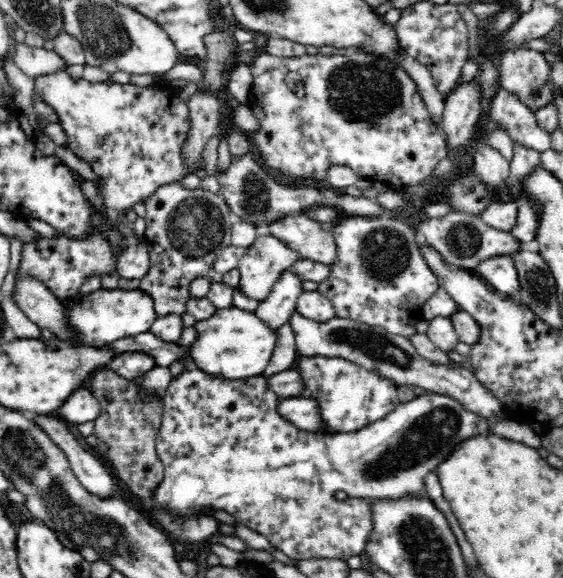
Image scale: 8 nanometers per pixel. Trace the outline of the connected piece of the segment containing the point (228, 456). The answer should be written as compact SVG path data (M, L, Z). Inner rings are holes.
M195 367L191 370L182 371L182 374L171 382L169 390L165 398L163 398L163 412L161 414L161 426L156 438L156 453L163 463L165 472L164 477L159 486L153 490L149 506L146 507L148 512L169 511L171 514L179 515L187 519L197 519L203 514L213 516L217 510L228 512L243 526L263 534L271 543L273 548L281 550L290 559L303 560L303 558L333 558L337 560L349 560L351 556L359 556L364 552L369 535L373 530L373 511L371 500L389 499L396 501L403 497L423 497L427 498L425 488L425 477L431 472L436 472L437 468L453 452L458 444L464 440L472 439L474 436L487 435L491 428L487 426L487 419L479 417L479 415L467 411L457 400L440 396L435 393L419 392L418 397L411 402L400 403L393 412L384 416L381 420L360 428L355 432L307 432L297 428L290 420L285 420L278 411L279 402L283 402L283 398L279 397L275 391L271 391L269 387L269 378L264 374L250 376L250 378L227 379L216 374L203 372ZM343 490L350 496L345 500L335 498L335 492Z

